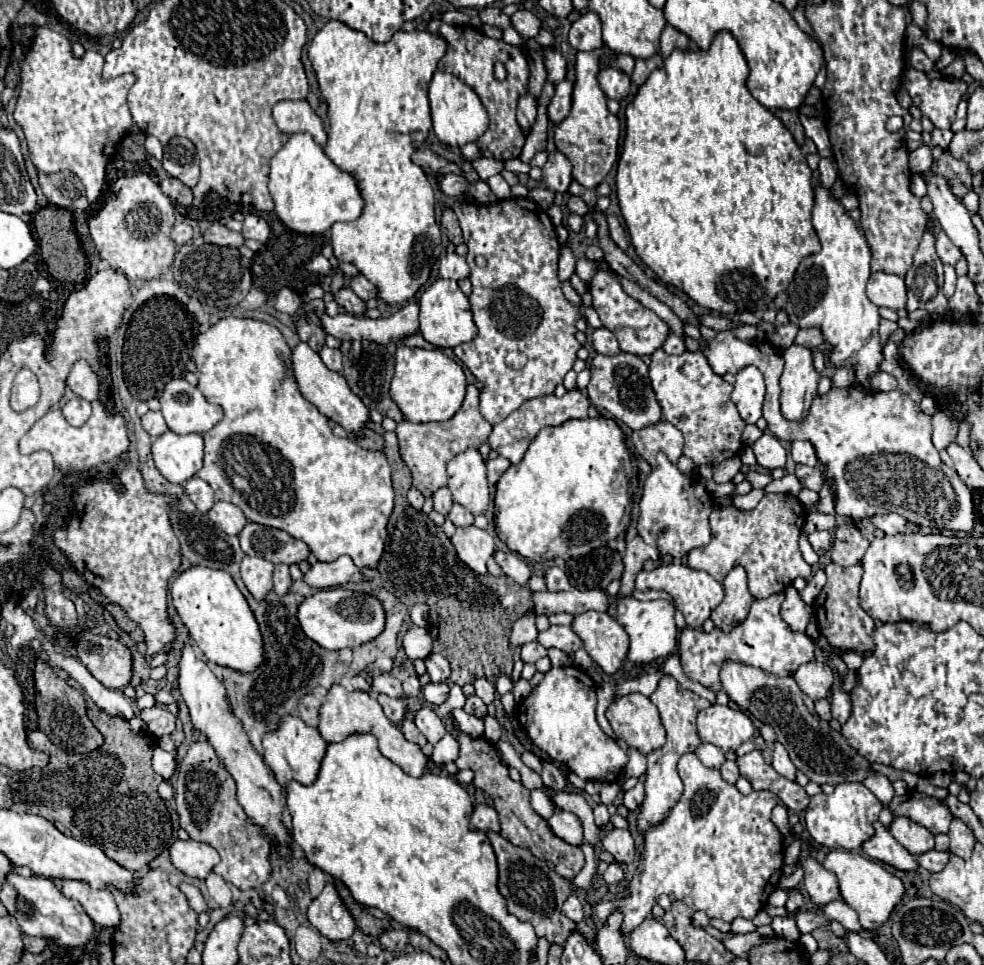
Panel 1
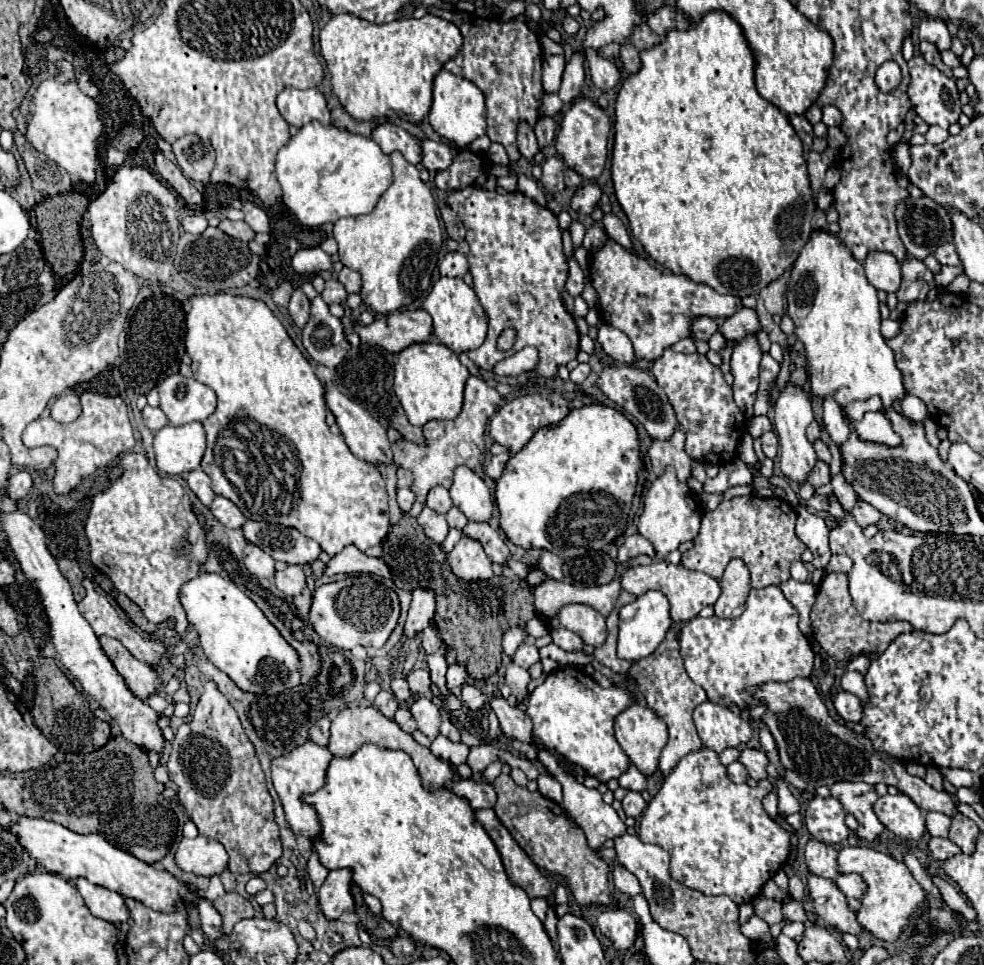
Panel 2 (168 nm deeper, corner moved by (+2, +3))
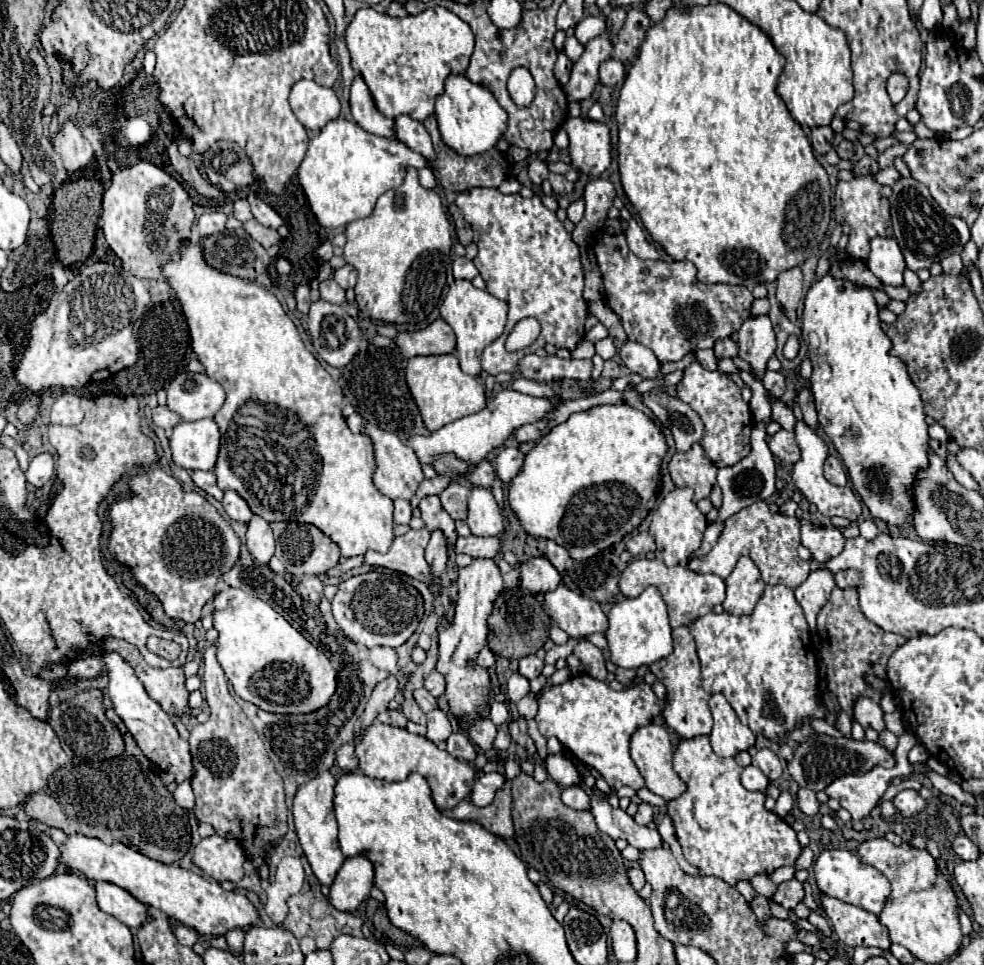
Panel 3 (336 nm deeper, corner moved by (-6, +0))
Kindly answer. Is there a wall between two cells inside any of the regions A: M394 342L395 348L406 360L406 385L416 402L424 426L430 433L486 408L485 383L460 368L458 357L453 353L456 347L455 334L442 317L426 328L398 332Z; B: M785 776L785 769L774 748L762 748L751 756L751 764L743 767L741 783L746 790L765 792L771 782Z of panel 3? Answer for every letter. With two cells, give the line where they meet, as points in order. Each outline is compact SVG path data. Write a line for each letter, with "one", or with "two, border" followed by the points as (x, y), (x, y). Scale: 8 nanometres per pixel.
A: two, border (453, 353), (414, 355), (406, 360)
B: two, border (751, 763), (762, 772), (772, 781)

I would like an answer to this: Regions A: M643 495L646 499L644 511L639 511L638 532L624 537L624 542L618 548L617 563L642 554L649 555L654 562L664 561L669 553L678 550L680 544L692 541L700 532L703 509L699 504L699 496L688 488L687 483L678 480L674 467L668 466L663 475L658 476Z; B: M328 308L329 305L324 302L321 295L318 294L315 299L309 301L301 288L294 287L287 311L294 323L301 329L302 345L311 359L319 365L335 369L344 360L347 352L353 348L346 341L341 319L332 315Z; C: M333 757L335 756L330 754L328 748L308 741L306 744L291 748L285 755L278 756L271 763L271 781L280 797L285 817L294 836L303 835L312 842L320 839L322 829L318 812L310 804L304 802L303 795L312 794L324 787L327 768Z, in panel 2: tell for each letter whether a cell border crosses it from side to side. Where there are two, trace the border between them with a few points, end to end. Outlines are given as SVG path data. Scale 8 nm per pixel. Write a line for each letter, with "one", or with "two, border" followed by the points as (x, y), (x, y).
A: two, border (638, 532), (652, 545), (653, 558)
B: two, border (311, 301), (309, 316), (301, 330)
C: one

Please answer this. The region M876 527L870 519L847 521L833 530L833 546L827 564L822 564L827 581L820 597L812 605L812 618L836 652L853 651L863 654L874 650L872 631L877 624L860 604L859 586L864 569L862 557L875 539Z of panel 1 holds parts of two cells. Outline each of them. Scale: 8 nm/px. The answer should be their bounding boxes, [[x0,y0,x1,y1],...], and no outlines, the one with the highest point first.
[[829,519,876,566],[812,560,877,654]]

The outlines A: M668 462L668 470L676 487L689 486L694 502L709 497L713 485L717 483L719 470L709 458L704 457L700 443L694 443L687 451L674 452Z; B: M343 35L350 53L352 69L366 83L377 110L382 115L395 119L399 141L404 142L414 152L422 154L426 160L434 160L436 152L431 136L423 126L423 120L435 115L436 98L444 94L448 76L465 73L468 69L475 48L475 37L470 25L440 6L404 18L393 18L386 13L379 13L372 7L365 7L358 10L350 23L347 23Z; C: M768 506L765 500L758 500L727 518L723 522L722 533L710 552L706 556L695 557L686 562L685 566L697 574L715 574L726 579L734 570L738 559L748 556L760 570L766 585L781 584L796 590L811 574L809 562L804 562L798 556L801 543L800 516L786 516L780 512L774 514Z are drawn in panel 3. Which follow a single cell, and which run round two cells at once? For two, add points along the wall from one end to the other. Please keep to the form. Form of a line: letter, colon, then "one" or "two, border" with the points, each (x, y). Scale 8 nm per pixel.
A: one
B: two, border (395, 119), (399, 115), (405, 114), (422, 122)
C: one

